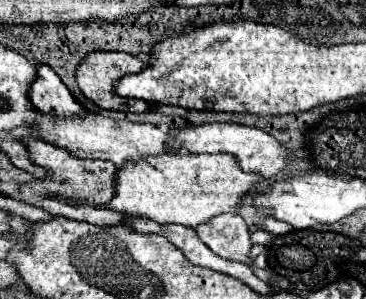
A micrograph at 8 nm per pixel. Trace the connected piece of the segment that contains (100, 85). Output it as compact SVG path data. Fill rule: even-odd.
M91 52L79 64L75 78L87 100L103 110L141 114L149 112L149 104L113 94L113 84L127 74L127 54L123 52Z

